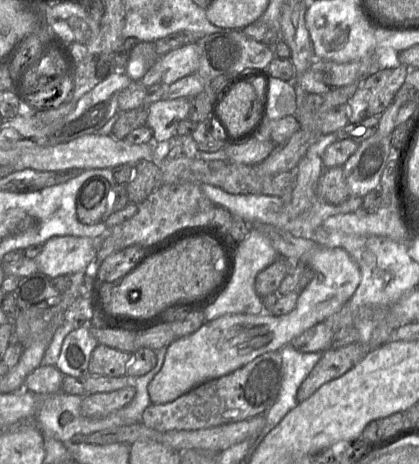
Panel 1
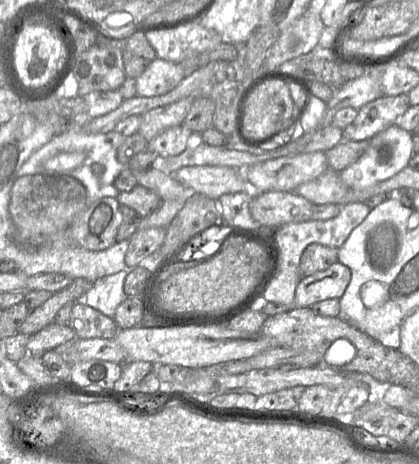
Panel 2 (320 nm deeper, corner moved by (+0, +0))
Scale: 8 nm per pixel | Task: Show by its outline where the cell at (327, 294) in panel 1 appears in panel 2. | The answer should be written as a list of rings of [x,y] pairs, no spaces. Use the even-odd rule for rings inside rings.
[[[335,262],[326,270],[302,277],[295,290],[295,306],[310,307],[329,298],[340,299],[350,279],[350,268],[340,262]]]

